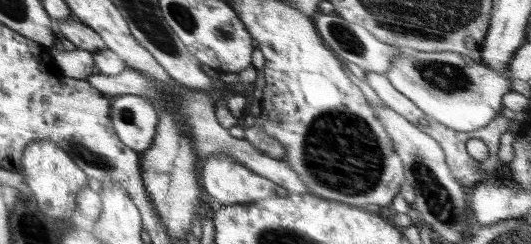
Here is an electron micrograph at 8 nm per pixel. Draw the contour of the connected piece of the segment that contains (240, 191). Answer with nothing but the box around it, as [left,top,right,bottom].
[201,153,287,205]

